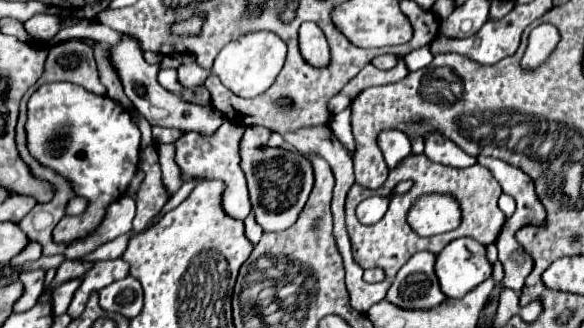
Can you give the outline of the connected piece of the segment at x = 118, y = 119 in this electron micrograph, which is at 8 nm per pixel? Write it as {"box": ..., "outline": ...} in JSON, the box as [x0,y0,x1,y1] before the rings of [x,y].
{"box":[26,83,140,245],"outline":[[[48,83],[36,89],[28,101],[28,121],[26,121],[26,141],[30,155],[44,167],[56,171],[66,181],[70,181],[72,191],[78,197],[86,197],[88,207],[80,215],[64,215],[54,227],[54,241],[70,245],[70,241],[78,241],[88,237],[102,225],[102,217],[106,215],[106,205],[110,201],[118,201],[122,193],[126,193],[130,179],[136,173],[138,151],[140,151],[140,131],[132,121],[132,115],[122,109],[122,105],[114,103],[106,95],[94,95],[74,83]]]}

